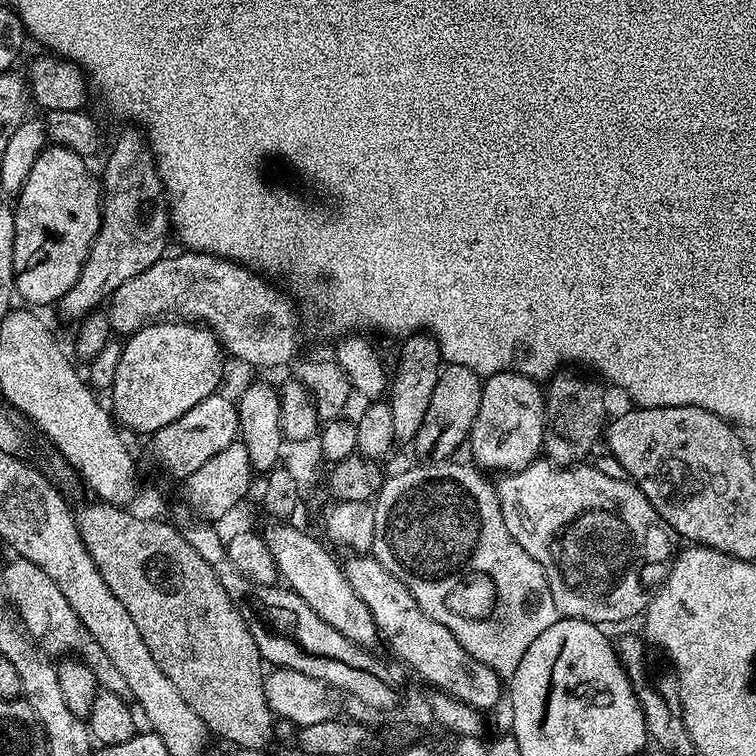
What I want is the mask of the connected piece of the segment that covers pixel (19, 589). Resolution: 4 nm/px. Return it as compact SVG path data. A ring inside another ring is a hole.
M12 558L12 561L4 568L4 580L8 583L8 596L12 599L11 607L14 609L19 621L23 624L28 635L49 657L60 658L65 654L78 654L79 659L90 666L90 670L96 675L96 683L105 692L118 694L118 698L128 700L132 695L130 686L126 686L126 680L114 667L114 662L106 658L102 646L94 642L94 638L82 626L78 614L62 598L62 590L54 586L54 582L34 562Z

